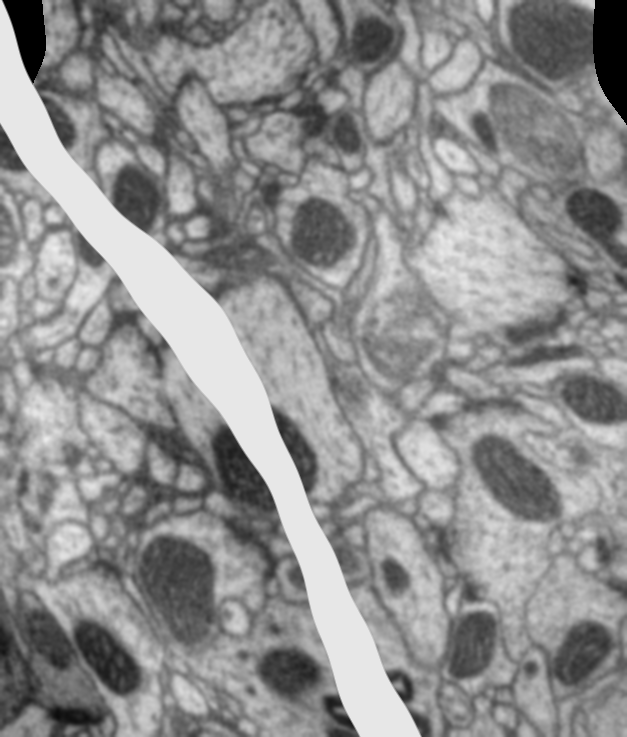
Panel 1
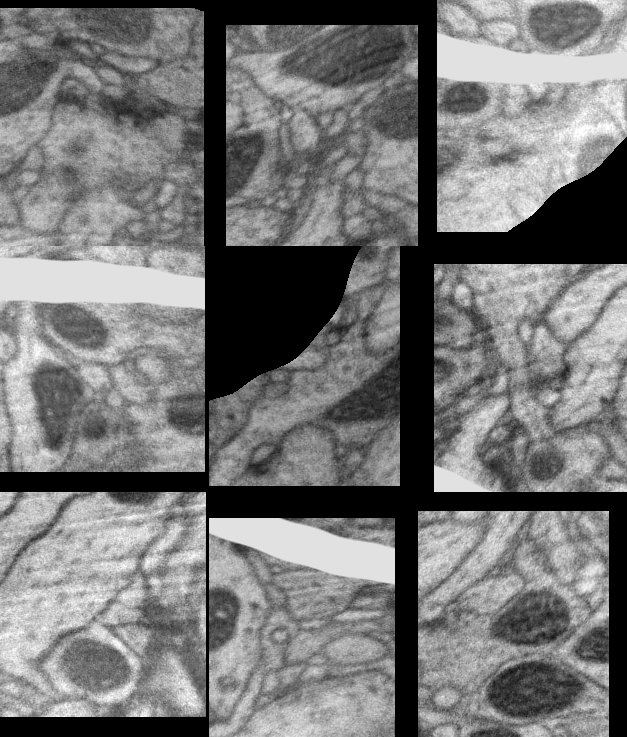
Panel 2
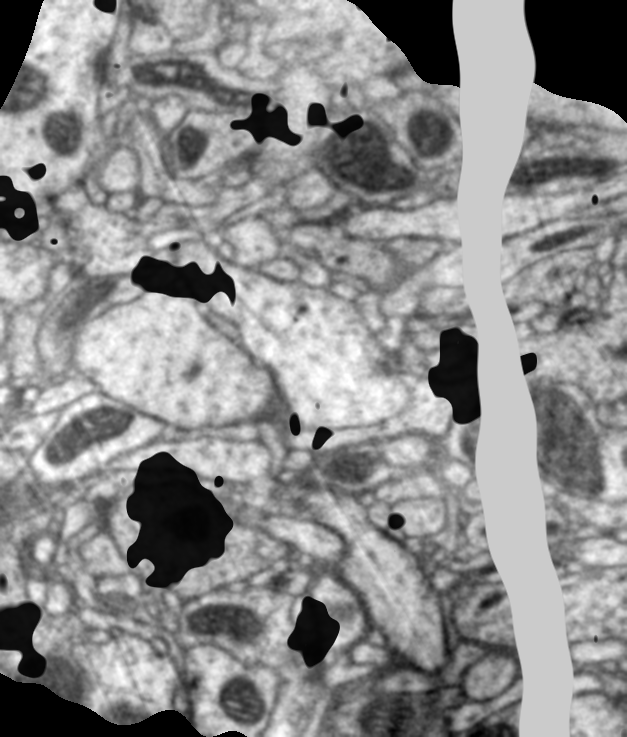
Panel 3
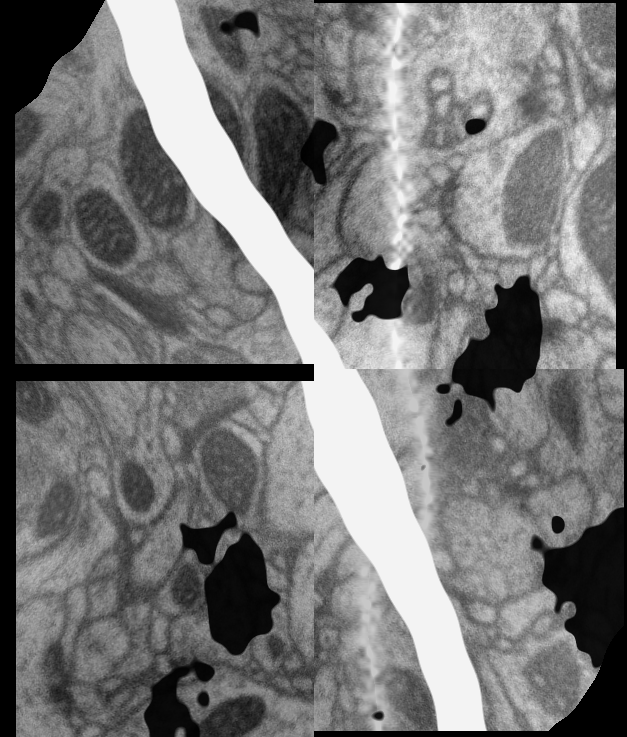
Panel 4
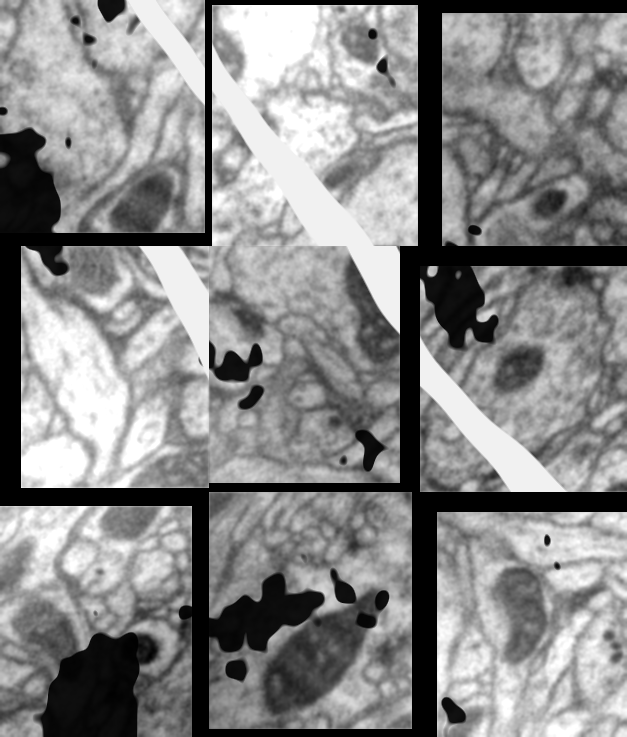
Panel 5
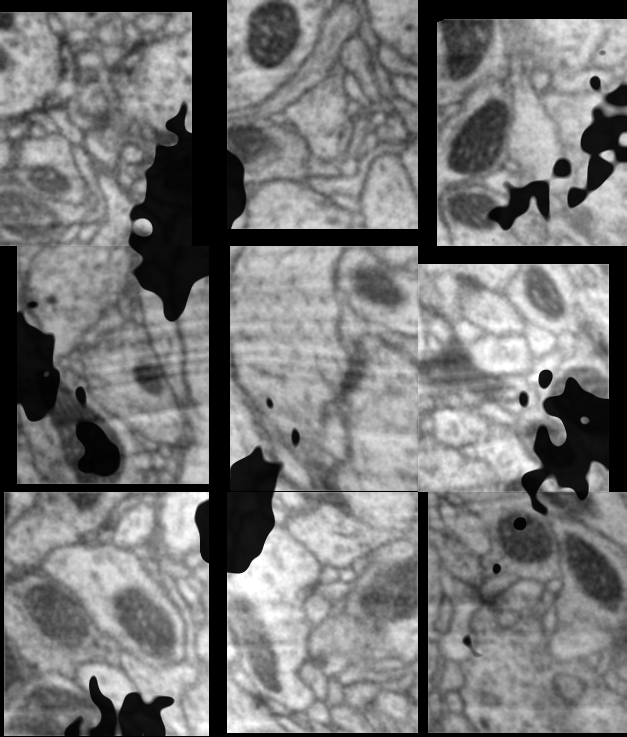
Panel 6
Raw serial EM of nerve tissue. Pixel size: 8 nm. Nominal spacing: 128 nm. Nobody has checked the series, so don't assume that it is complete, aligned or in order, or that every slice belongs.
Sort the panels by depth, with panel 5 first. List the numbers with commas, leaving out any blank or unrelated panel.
5, 3, 6, 2, 4, 1

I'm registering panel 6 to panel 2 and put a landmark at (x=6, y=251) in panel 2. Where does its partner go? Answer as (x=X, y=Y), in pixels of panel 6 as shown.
(x=396, y=149)

